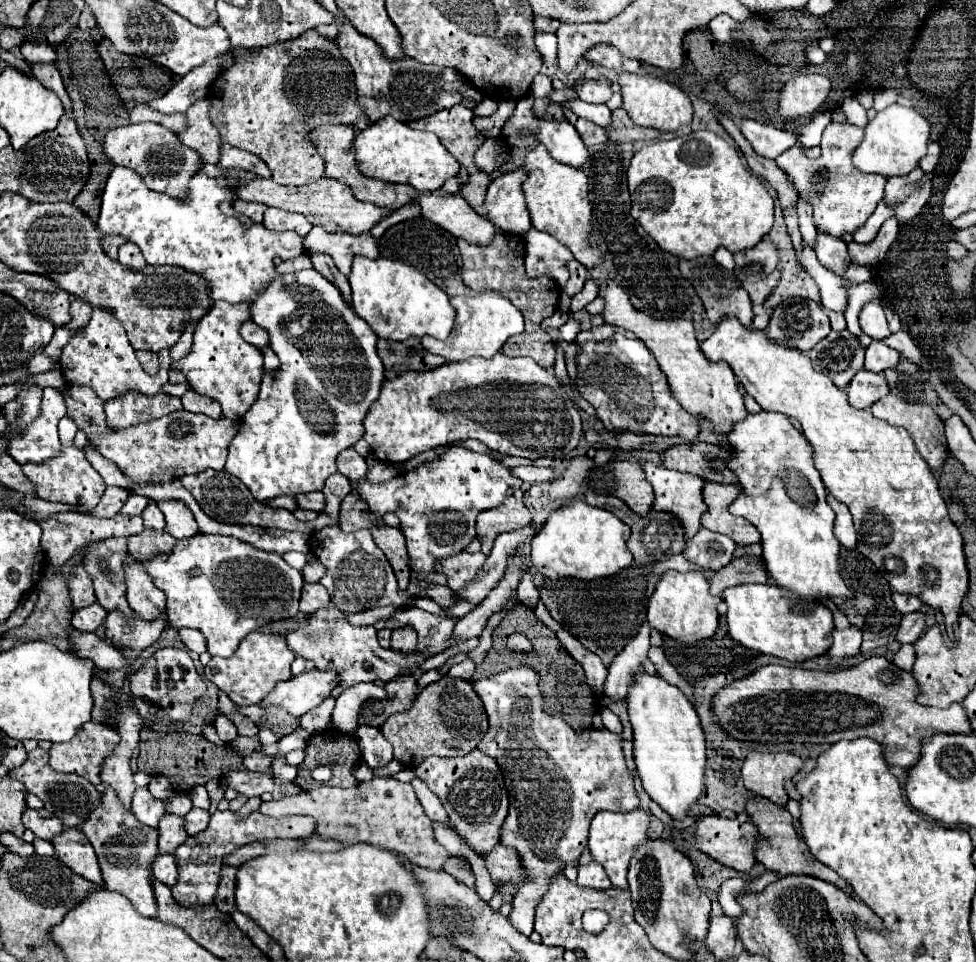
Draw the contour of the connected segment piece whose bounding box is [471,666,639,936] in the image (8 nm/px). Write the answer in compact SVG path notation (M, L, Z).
M527 666L511 668L491 678L471 682L489 716L489 730L477 748L495 758L509 792L509 814L501 826L501 844L517 850L523 868L523 884L513 898L513 912L509 920L525 936L533 932L537 900L541 900L541 896L549 890L553 876L563 874L565 866L569 864L579 866L579 856L587 848L587 830L593 816L601 810L627 812L639 806L633 778L625 766L621 738L606 728L596 729L592 726L581 733L573 732L573 728L559 716L545 714L543 696L537 682L539 674Z

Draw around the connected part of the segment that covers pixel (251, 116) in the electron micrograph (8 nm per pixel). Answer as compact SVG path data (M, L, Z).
M313 30L289 42L257 48L257 56L253 56L253 52L249 52L249 56L241 56L241 60L215 78L215 84L209 92L209 116L223 134L223 142L257 154L269 166L273 174L271 178L285 186L311 184L325 172L325 160L319 156L313 140L309 138L311 130L323 124L347 124L357 130L365 130L369 126L367 116L361 112L355 100L357 92L351 64L341 56L333 40L323 38Z

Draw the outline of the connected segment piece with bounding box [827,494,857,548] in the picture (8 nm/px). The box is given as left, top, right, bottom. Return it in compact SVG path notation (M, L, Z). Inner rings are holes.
M827 496L827 502L829 502L829 506L833 508L833 512L835 512L835 528L833 528L833 532L835 532L835 536L837 536L837 540L841 542L841 546L845 546L845 548L855 548L855 544L857 544L857 534L855 534L855 526L853 526L853 520L851 520L851 514L849 514L849 508L843 504L843 502L839 502L835 496Z

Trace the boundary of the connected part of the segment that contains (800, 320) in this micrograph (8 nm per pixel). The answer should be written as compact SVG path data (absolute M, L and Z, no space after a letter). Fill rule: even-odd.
M789 298L773 310L767 338L785 348L807 352L829 332L829 318L817 302L809 298Z

